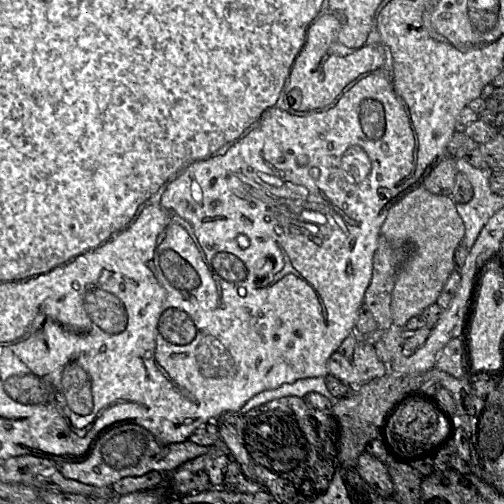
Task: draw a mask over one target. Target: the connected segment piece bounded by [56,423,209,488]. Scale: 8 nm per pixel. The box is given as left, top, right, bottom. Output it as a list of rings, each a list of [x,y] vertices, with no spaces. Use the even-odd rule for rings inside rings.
[[[134,423],[111,424],[100,429],[94,437],[86,456],[79,462],[58,462],[58,471],[67,479],[98,488],[111,487],[126,478],[142,476],[151,471],[169,475],[185,462],[209,452],[209,446],[202,446],[190,439],[173,444],[161,444],[144,427]]]

